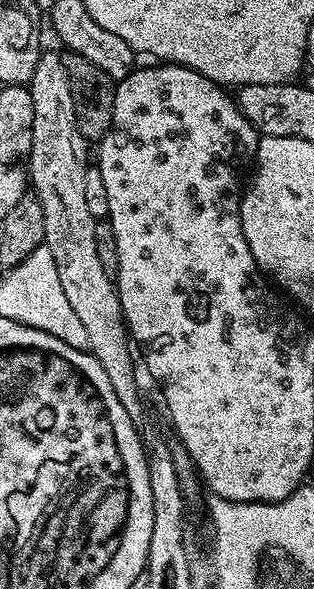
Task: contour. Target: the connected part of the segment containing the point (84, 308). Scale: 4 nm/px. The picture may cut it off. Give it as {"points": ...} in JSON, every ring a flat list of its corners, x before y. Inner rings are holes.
{"points":[[45,50,38,65,34,65,34,77,26,85,34,101,32,148,26,156,26,170,45,214,43,246,54,253,58,281,62,281,62,289,70,305,74,313,78,313,78,321,82,321,86,328,88,351,100,362,102,369,106,369,106,377,110,377,114,394,118,396,118,401,122,401,122,409,126,409,130,421,140,425,144,419,144,403,140,400,136,367,132,364,132,351,128,348,128,328,124,325,124,314,120,312,120,293,114,280,106,277,102,269,98,244,94,241,94,225,98,220,86,206,85,178,90,166,90,147,78,129,74,97,66,77,66,65,62,65,60,56,59,50]]}

